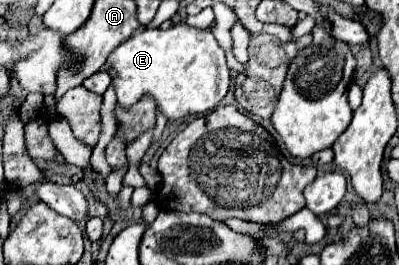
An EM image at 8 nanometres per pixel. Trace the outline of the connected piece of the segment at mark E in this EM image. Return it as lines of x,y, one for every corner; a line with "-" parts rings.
184,23
172,25
170,29
146,27
134,33
108,55
104,71
110,69
116,73
114,89
120,105
130,107
144,95
150,95
160,107
160,113
170,121
214,109
230,87
226,55
212,31

